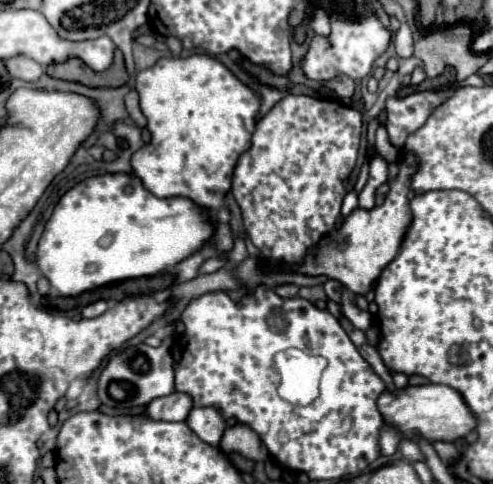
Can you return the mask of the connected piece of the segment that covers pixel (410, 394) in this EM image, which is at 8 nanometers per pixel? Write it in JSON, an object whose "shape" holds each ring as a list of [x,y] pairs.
{"shape":[[[422,385],[398,389],[396,393],[384,391],[378,397],[378,409],[388,425],[392,425],[400,435],[414,437],[416,433],[426,437],[428,441],[456,441],[458,437],[468,435],[476,427],[476,419],[472,411],[466,407],[462,395],[446,385]]]}

